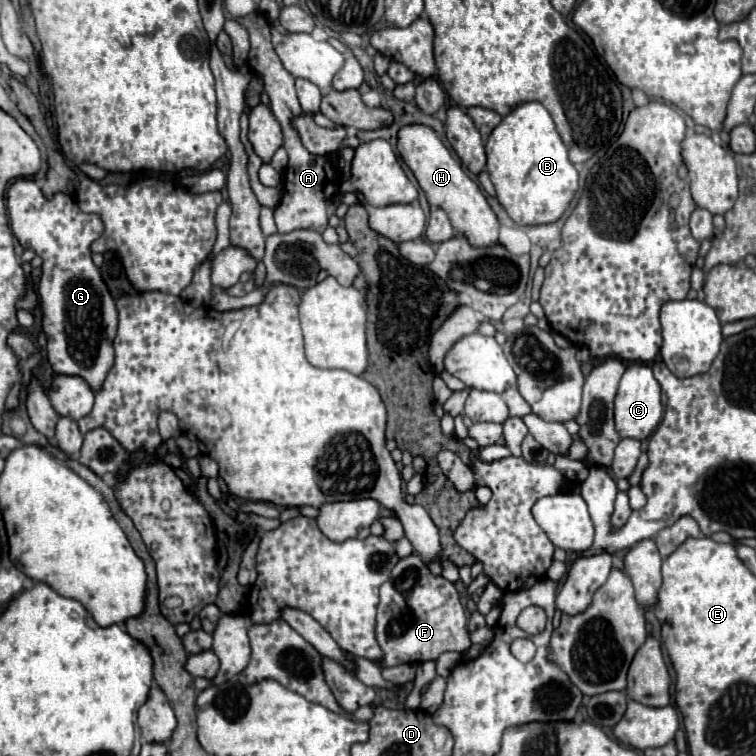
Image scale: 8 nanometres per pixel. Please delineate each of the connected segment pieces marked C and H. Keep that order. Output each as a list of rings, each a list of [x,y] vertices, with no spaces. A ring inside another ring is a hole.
[[[630,362],[616,394],[616,406],[614,406],[614,416],[616,416],[616,428],[622,438],[636,438],[636,440],[646,440],[654,428],[660,424],[664,408],[662,408],[662,388],[658,380],[652,374],[652,366],[644,362]]]
[[[424,124],[402,126],[398,132],[398,152],[402,160],[408,164],[408,168],[414,172],[420,188],[426,192],[428,202],[440,206],[448,214],[452,226],[458,232],[464,232],[470,244],[474,246],[498,244],[500,224],[496,214],[488,206],[478,184],[468,178],[468,174],[462,170],[462,164],[456,158],[452,158],[450,150],[442,144],[442,140],[436,136],[436,132],[430,126]]]

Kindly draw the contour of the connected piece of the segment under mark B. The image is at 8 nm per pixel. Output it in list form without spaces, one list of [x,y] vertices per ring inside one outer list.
[[[524,102],[504,116],[486,142],[486,156],[496,198],[520,226],[556,222],[578,190],[578,172],[568,160],[568,148],[540,102]]]

